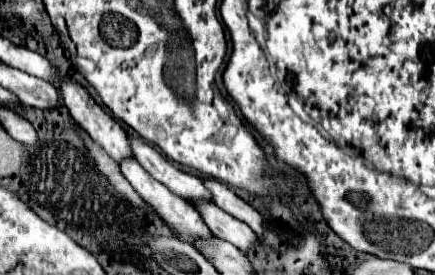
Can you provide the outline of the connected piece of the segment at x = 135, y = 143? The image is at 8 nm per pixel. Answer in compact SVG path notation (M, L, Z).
M130 135L130 147L134 147L134 159L160 183L164 183L172 193L182 199L212 199L210 191L202 185L202 181L190 173L184 173L172 161L168 161L160 151L148 145L144 139Z

